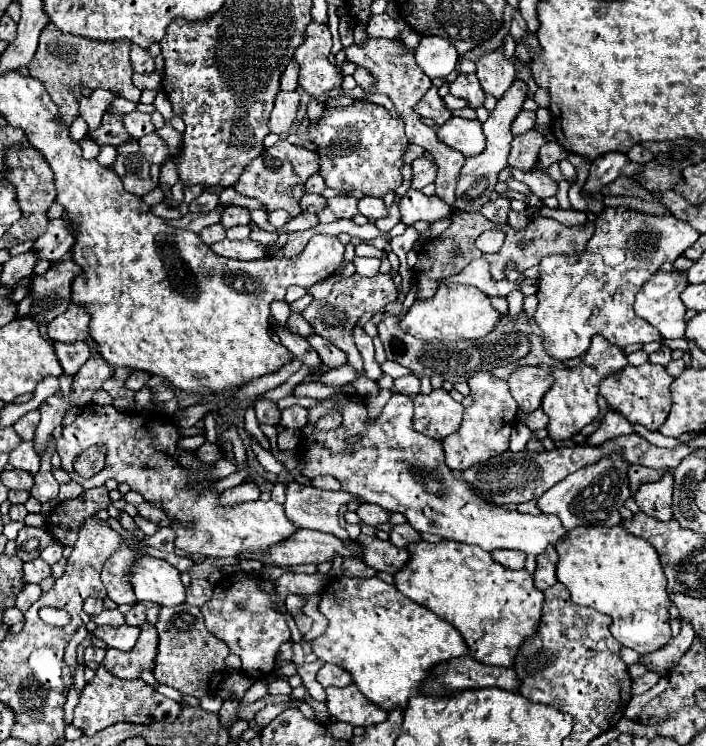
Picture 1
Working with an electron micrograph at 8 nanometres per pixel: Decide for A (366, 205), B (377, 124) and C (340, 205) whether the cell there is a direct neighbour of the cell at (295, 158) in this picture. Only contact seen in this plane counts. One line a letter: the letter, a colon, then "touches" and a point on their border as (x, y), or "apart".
A: apart
B: touches (317, 160)
C: apart

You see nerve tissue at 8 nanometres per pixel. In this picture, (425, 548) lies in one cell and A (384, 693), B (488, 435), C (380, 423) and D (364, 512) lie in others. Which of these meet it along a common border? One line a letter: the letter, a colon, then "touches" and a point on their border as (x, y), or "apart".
A: touches (435, 614)
B: apart
C: touches (468, 544)
D: apart

